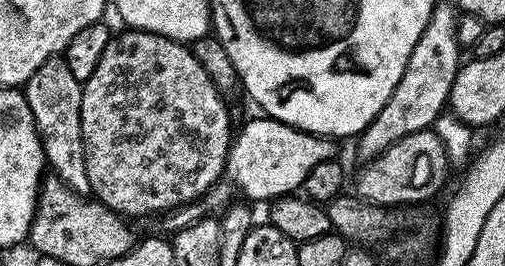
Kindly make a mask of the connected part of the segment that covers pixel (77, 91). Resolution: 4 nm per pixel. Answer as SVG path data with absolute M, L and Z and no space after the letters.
M58 56L42 64L24 85L24 95L35 118L37 133L41 136L47 165L72 192L86 196L91 193L91 186L85 168L84 141L81 138L82 90L83 85Z

